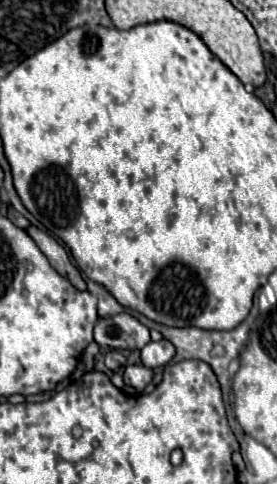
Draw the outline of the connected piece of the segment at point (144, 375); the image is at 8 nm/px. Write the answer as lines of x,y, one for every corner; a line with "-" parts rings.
128,365
124,369
124,383
132,385
136,391
142,391
152,381
152,371
144,365

